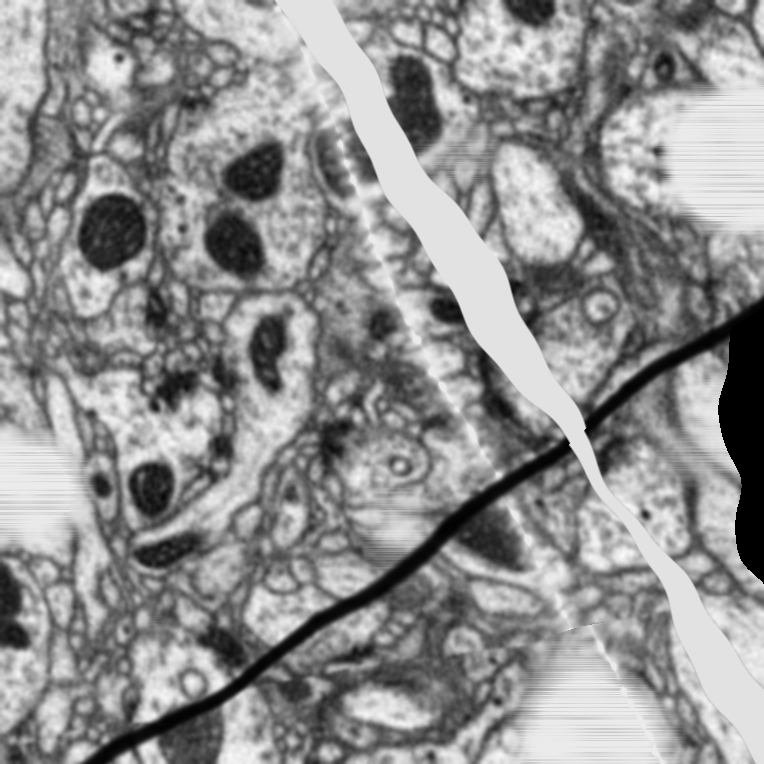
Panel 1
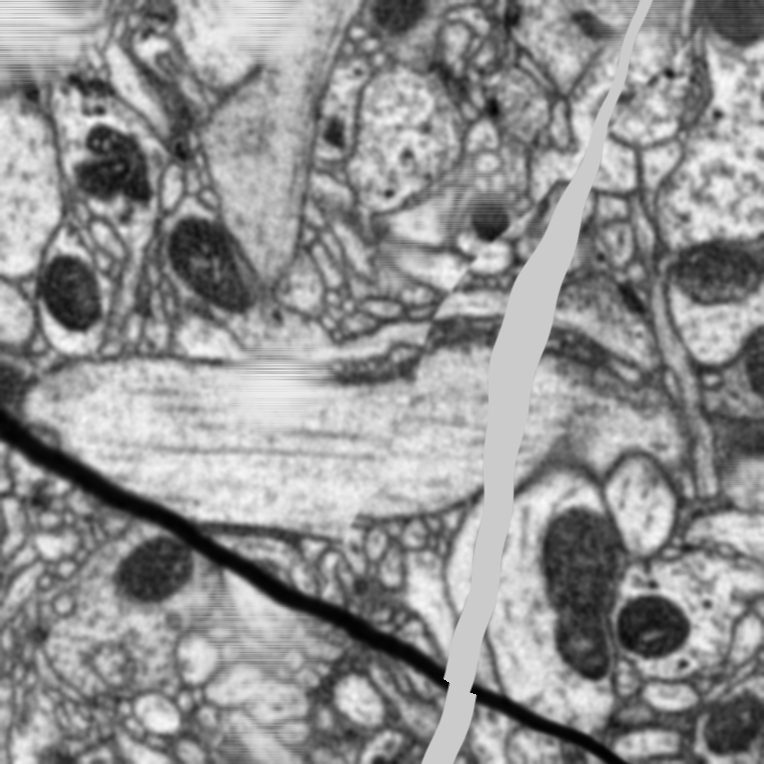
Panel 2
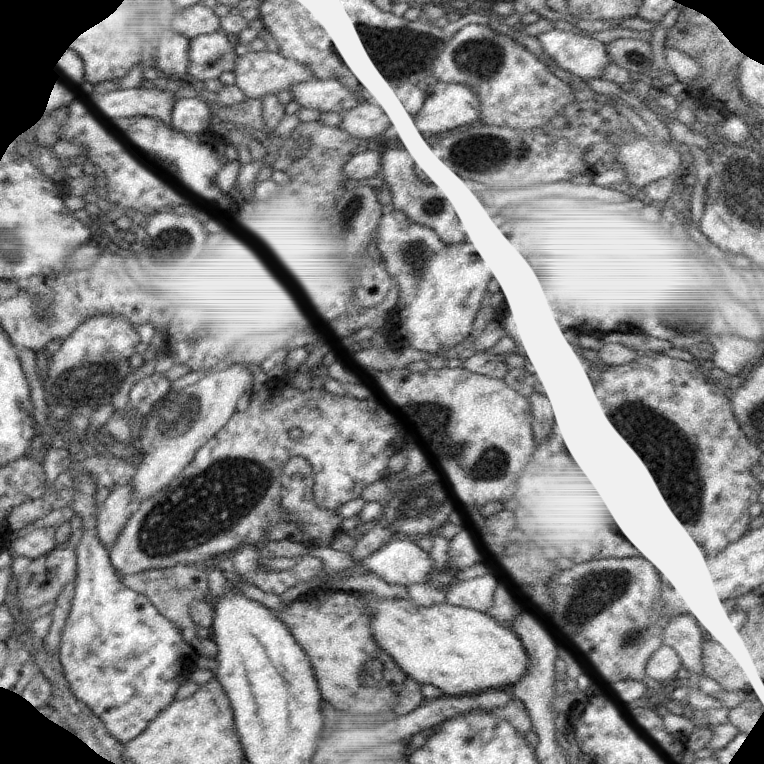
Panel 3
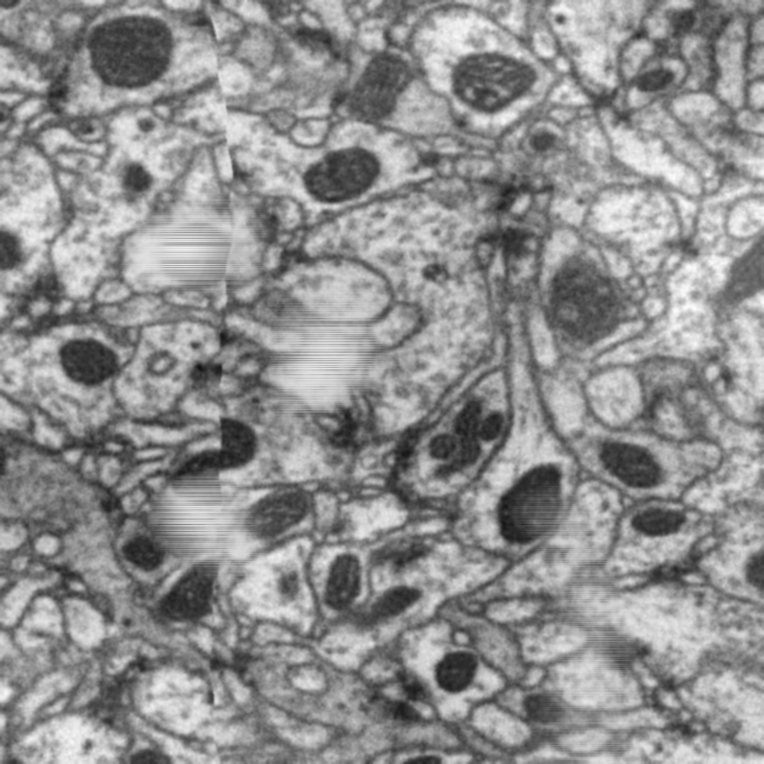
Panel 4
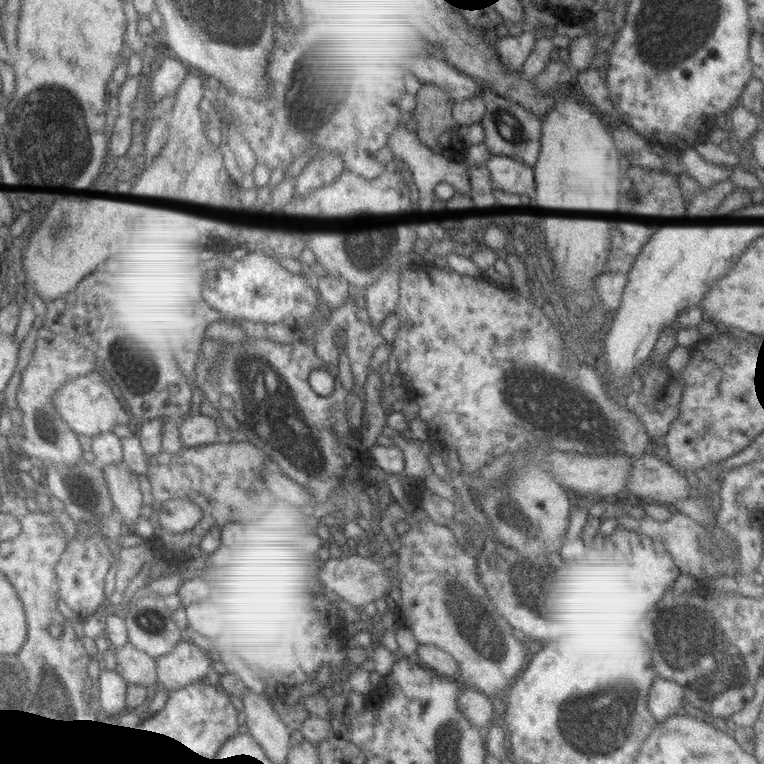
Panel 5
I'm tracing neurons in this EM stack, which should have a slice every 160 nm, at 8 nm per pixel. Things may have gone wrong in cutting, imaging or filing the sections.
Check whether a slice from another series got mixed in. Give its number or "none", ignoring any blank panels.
4

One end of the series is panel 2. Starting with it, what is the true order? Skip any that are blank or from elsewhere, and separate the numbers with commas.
2, 5, 3, 1

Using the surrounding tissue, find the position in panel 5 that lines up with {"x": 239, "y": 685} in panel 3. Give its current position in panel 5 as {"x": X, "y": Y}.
{"x": 701, "y": 283}

